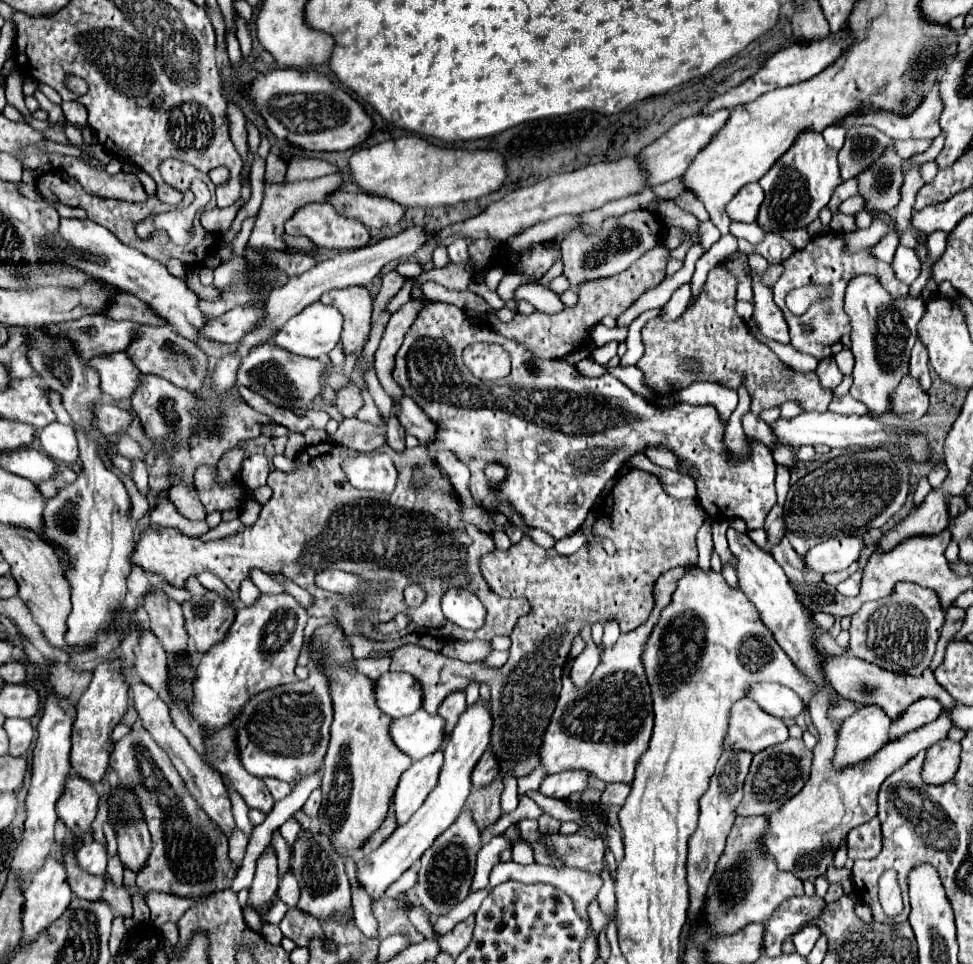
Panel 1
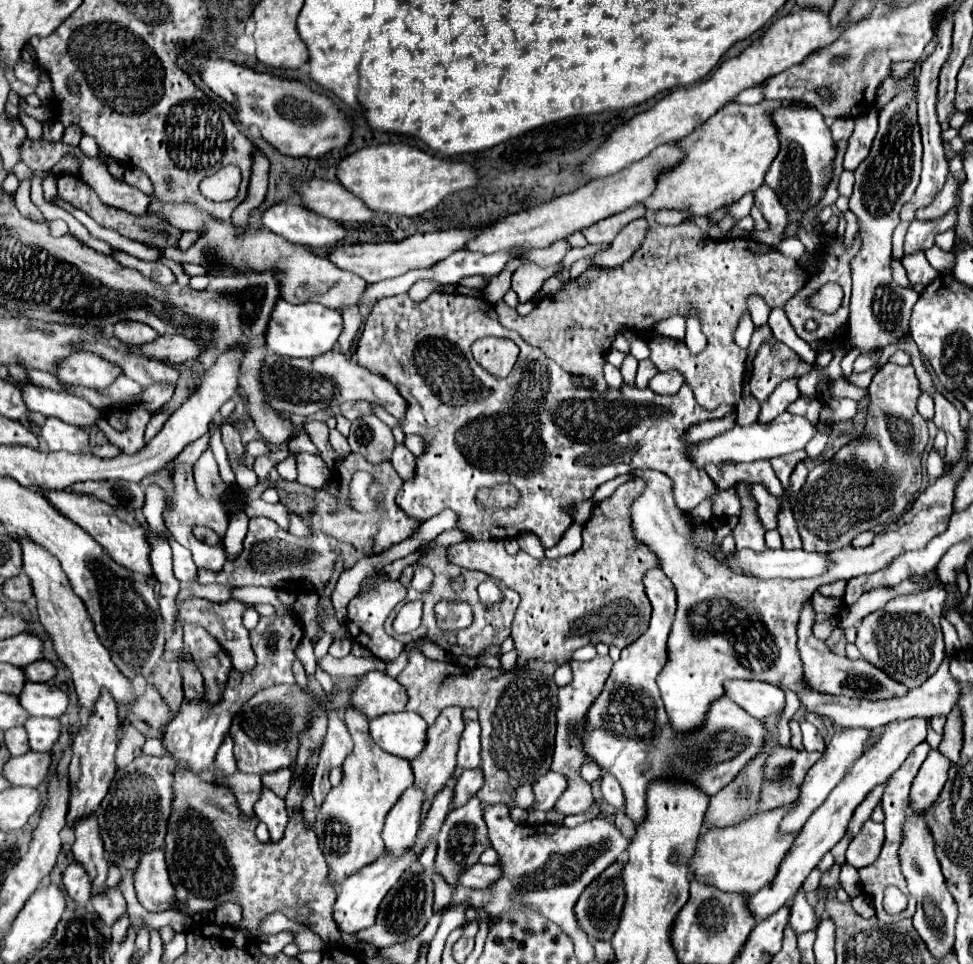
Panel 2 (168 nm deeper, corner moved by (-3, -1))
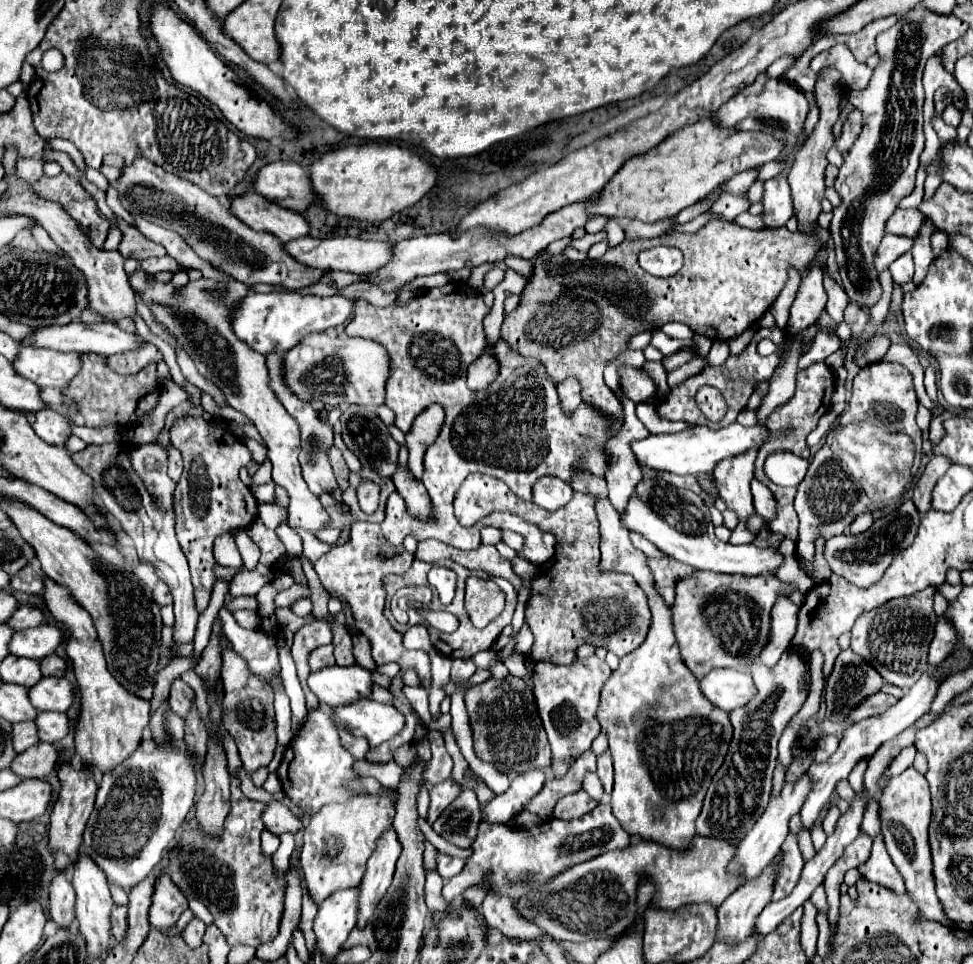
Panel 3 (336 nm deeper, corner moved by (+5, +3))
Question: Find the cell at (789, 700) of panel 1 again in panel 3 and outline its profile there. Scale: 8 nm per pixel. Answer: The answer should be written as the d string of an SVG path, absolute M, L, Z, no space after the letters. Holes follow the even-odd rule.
M712 669L700 681L702 693L722 711L730 713L756 697L756 685L748 673L736 669Z

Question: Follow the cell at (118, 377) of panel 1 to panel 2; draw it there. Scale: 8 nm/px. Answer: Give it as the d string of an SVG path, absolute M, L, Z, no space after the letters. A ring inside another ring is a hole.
M72 353L56 365L56 377L60 381L90 387L96 391L110 387L120 373L122 371L116 365L104 361L94 353Z

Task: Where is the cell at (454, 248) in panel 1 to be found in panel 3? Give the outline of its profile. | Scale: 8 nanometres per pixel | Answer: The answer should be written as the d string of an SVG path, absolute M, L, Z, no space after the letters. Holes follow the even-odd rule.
M252 293L240 301L232 327L236 335L246 341L258 353L280 353L296 347L306 335L322 333L330 327L338 327L350 317L356 299L348 299L342 295L318 297L318 295L302 295L302 293Z

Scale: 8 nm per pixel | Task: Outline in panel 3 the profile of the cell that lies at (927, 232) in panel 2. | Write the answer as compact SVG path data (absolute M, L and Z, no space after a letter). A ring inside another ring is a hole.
M886 235L884 241L880 243L878 255L876 255L876 267L878 271L882 271L884 267L888 267L892 261L896 261L900 255L904 255L906 251L912 249L916 237L904 237L904 235Z

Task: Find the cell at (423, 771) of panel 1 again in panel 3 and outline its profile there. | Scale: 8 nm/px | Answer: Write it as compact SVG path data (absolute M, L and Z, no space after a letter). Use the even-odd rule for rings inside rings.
M390 827L388 831L382 833L382 837L378 839L378 847L372 853L372 857L368 859L368 869L364 873L362 879L362 887L360 887L360 917L358 917L358 927L364 927L366 921L372 917L380 897L386 893L388 885L392 883L392 875L394 875L394 865L400 857L400 841L398 835L394 831L394 827Z

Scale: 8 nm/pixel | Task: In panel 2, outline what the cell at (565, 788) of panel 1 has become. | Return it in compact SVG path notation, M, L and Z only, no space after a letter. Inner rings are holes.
M548 771L544 777L540 777L534 785L532 785L532 793L534 793L534 803L532 809L534 811L550 811L556 801L560 799L560 795L566 789L566 779L560 773Z

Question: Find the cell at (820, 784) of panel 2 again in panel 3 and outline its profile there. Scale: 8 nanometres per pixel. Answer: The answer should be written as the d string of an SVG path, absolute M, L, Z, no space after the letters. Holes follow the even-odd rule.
M806 771L796 783L784 783L780 795L770 799L770 805L764 811L764 815L760 817L760 821L756 821L756 825L748 831L748 835L738 845L738 853L736 853L736 857L734 857L732 865L730 865L730 869L734 873L742 873L746 879L758 877L760 871L774 859L774 855L780 851L784 839L788 837L788 823L790 823L790 819L800 813L806 797L810 793L810 785L812 785L812 777Z

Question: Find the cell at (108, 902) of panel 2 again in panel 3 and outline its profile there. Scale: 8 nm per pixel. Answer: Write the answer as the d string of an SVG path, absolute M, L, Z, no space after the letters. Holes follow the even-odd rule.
M114 907L110 913L110 923L112 923L112 937L114 941L122 941L124 933L126 933L126 907Z

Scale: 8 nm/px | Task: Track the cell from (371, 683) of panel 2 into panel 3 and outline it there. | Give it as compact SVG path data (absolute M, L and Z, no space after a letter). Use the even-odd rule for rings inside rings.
M362 665L350 667L324 667L316 673L310 673L308 687L320 699L320 705L342 707L352 705L358 699L372 697L372 673Z

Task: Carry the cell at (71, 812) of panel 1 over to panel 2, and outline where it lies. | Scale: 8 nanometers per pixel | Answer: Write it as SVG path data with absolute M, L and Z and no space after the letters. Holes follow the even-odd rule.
M96 815L78 821L74 827L74 835L76 835L76 841L72 845L74 861L80 863L90 875L94 893L104 893L106 877L108 877L108 863L104 859L104 847L100 841Z

